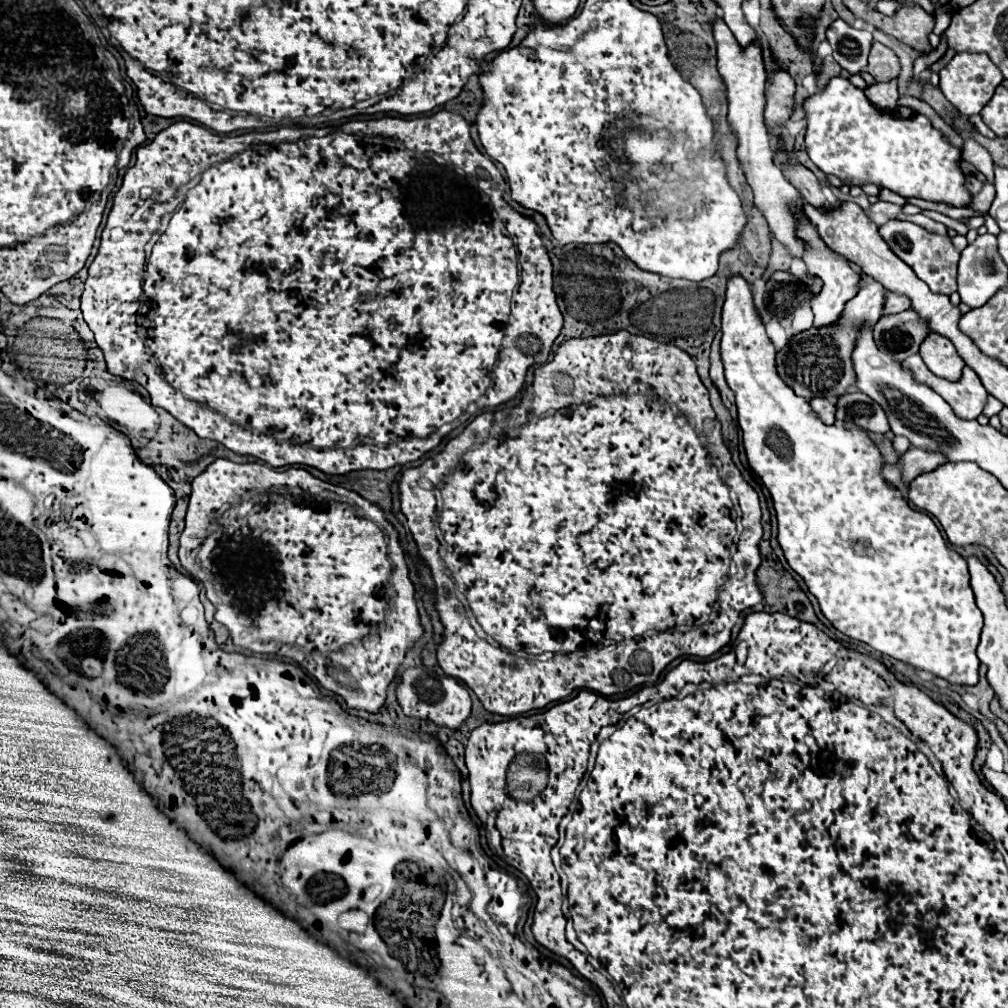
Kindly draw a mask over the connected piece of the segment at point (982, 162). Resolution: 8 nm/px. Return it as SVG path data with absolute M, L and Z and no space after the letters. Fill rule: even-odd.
M966 139L966 141L964 141L962 157L964 157L964 161L972 163L978 171L982 171L986 179L990 179L990 181L986 181L986 183L992 183L992 179L994 179L994 161L992 161L990 153L988 153L982 145L978 145L978 143L972 141L972 139Z

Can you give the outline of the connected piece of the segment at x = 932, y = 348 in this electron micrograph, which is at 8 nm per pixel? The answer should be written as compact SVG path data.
M930 331L920 345L920 357L934 375L944 377L948 381L960 379L964 361L956 353L956 349L952 349L952 343L946 337L940 337L938 333Z

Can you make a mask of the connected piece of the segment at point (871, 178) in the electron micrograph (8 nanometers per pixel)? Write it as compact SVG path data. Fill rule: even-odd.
M832 77L822 91L806 97L802 103L806 111L806 151L814 165L826 175L834 175L850 187L862 187L874 183L886 187L902 197L918 197L934 203L948 203L954 207L966 207L970 195L964 187L964 175L960 171L960 151L952 147L938 129L932 127L926 115L912 115L908 119L898 119L892 111L876 107L860 87L854 87L844 77Z

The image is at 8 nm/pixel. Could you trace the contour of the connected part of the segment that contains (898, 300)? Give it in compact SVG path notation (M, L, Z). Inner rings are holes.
M886 291L886 299L884 299L884 313L898 313L898 311L906 311L910 307L910 301L904 295L896 295L892 291Z

